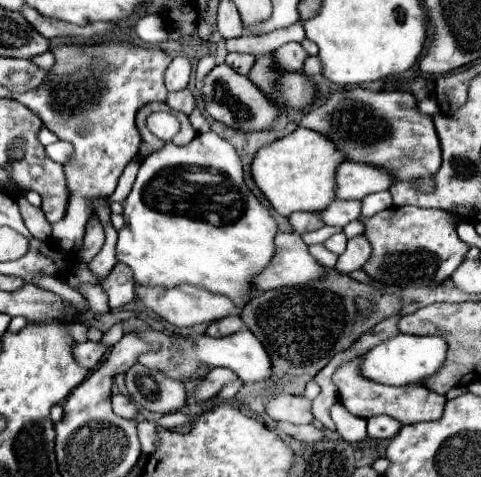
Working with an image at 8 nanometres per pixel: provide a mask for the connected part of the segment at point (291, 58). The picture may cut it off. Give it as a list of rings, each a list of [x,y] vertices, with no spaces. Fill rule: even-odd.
[[[289,42],[289,44],[281,46],[279,50],[275,50],[277,64],[289,72],[299,72],[303,68],[305,58],[307,58],[307,54],[299,42]]]

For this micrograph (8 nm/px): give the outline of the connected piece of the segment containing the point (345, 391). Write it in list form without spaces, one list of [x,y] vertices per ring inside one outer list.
[[[355,356],[349,362],[341,364],[337,368],[337,372],[333,374],[333,382],[339,388],[339,400],[341,404],[355,416],[368,419],[377,414],[387,414],[395,420],[399,420],[401,424],[415,424],[415,422],[427,422],[427,420],[439,420],[443,414],[443,406],[447,402],[445,396],[435,394],[433,390],[421,386],[421,384],[411,384],[411,386],[385,386],[385,384],[375,384],[369,382],[363,374],[361,374],[361,358],[363,356]]]

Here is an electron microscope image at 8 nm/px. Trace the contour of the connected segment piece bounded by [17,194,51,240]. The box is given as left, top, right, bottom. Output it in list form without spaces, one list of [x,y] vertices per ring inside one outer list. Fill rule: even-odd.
[[[23,194],[17,198],[17,206],[19,206],[19,210],[21,210],[21,216],[23,216],[25,226],[29,228],[29,232],[31,232],[35,238],[47,240],[47,238],[51,236],[51,224],[45,220],[43,212],[41,212],[39,208],[31,206]]]

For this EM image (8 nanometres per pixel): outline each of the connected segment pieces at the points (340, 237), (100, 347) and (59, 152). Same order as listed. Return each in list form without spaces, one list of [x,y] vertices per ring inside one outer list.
[[[341,232],[341,234],[333,234],[327,242],[325,242],[325,246],[329,246],[329,250],[331,252],[335,252],[335,254],[341,254],[343,250],[345,250],[345,244],[347,244],[347,236]]]
[[[83,342],[83,344],[75,344],[73,354],[79,364],[93,370],[93,360],[101,360],[101,354],[105,354],[105,350],[107,346],[101,342]]]
[[[55,142],[55,144],[45,146],[45,154],[47,154],[51,160],[59,162],[59,164],[65,164],[65,162],[69,160],[71,152],[73,152],[73,146],[67,144],[67,142]]]

